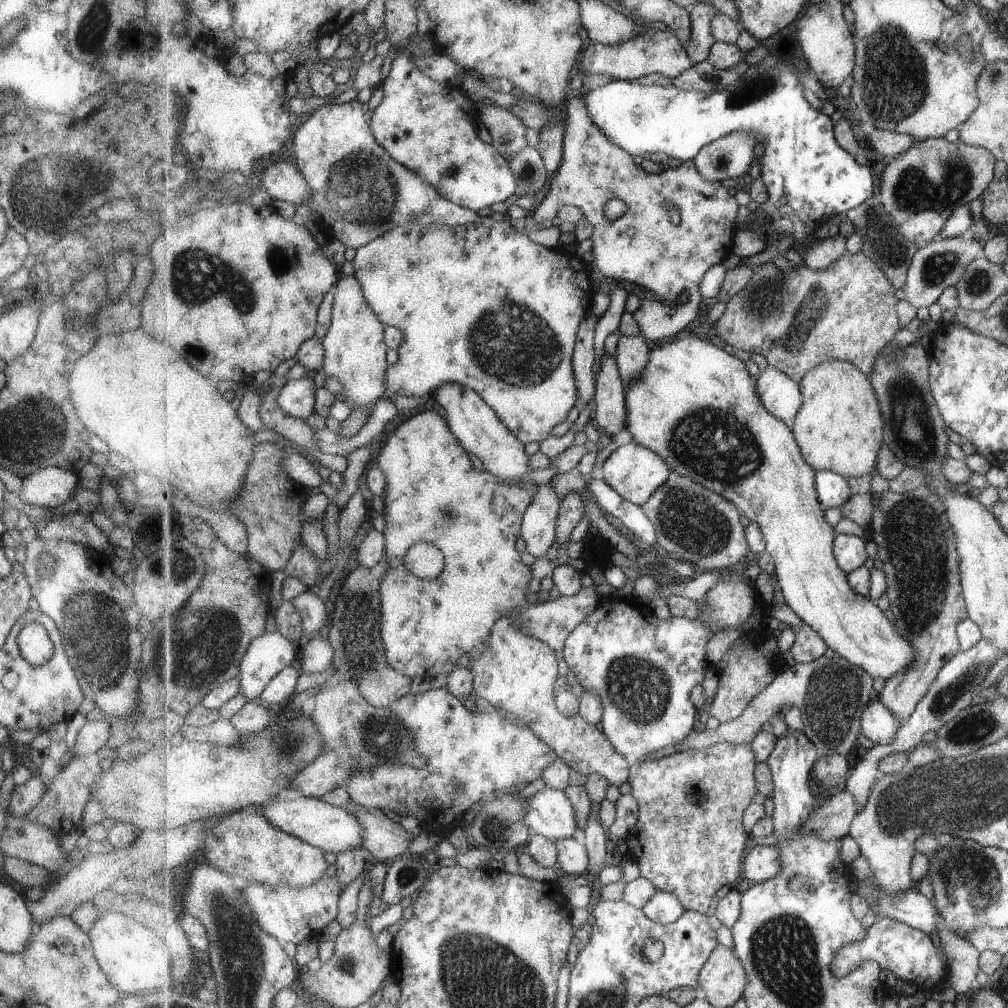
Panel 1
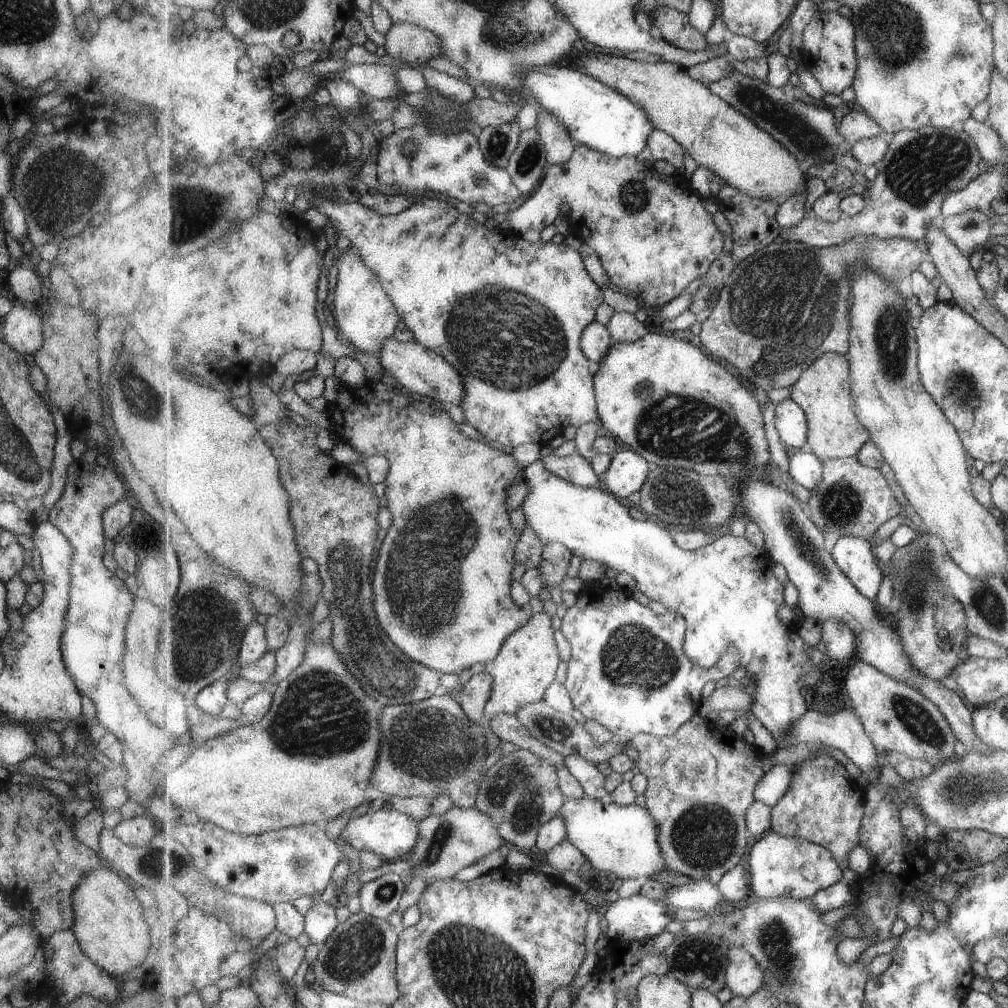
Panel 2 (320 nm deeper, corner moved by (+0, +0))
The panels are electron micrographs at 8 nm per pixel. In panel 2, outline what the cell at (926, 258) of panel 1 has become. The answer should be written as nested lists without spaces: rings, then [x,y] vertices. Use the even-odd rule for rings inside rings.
[[[973,209],[943,218],[943,230],[967,256],[989,240],[992,225],[987,213]]]

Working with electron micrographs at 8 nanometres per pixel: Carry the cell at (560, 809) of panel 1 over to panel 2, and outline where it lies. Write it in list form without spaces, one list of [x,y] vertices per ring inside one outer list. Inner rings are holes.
[[[586,796],[582,799],[568,799],[559,815],[567,825],[567,840],[579,847],[599,875],[644,881],[648,880],[648,876],[666,868],[666,856],[659,842],[658,825],[646,806],[635,803],[622,805]]]

